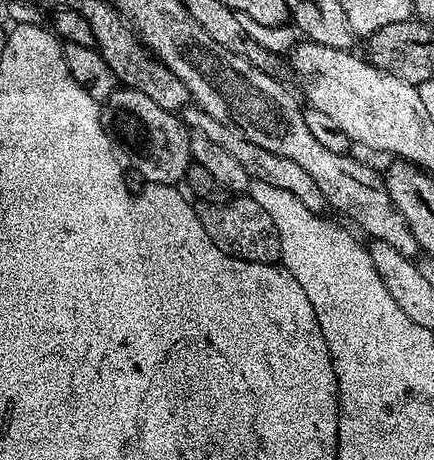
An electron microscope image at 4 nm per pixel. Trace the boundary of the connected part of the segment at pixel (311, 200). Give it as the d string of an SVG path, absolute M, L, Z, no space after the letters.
M184 107L181 118L188 129L205 133L209 141L214 141L231 156L237 157L237 161L241 161L241 166L251 174L252 179L266 181L277 189L289 189L289 193L293 193L293 197L297 197L297 201L301 201L301 205L305 205L315 215L323 215L328 210L327 198L323 196L321 189L317 189L317 181L313 181L313 177L309 177L309 173L305 173L305 169L297 165L297 161L289 161L289 157L281 157L278 153L269 153L269 149L261 149L261 145L253 145L253 141L245 141L245 137L237 134L232 127L221 125L217 117L209 117L209 113L205 113L200 107Z

